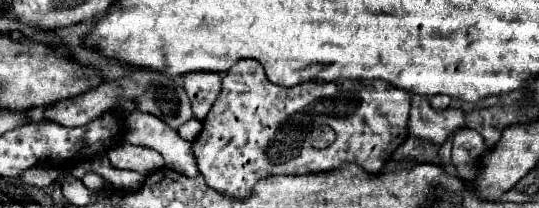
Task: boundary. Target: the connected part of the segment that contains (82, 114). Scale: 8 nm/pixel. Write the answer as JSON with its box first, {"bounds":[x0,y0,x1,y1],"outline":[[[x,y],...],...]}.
{"bounds":[44,72,192,128],"outline":[[[134,72],[132,76],[124,76],[118,82],[100,84],[100,86],[96,86],[96,88],[92,88],[92,90],[88,90],[88,92],[84,92],[72,100],[56,102],[54,106],[46,108],[44,120],[52,120],[52,122],[66,126],[66,128],[76,128],[76,126],[84,126],[84,124],[100,118],[102,112],[106,112],[114,106],[120,106],[126,100],[132,100],[140,112],[148,112],[148,114],[158,116],[170,128],[180,128],[184,122],[188,122],[192,118],[190,100],[178,82],[166,78],[160,72]]]}

